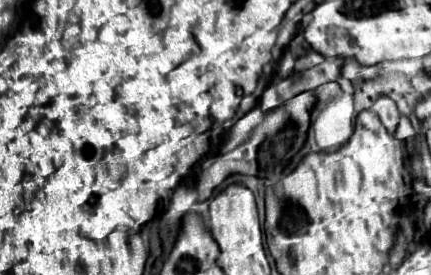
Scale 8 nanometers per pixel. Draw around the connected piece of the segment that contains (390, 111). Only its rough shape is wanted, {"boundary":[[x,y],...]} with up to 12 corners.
{"boundary":[[379,97],[371,109],[393,135],[399,111],[389,97]]}

